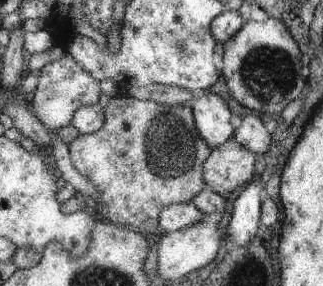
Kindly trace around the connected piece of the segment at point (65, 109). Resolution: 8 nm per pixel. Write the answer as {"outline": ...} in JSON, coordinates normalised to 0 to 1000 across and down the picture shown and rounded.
{"outline":[[[195,189],[180,210],[142,224],[127,241],[115,308],[102,325],[93,371],[108,406],[155,451],[180,458],[214,441],[254,371],[294,371],[310,353],[313,297],[276,248],[266,248],[223,189]]]}

